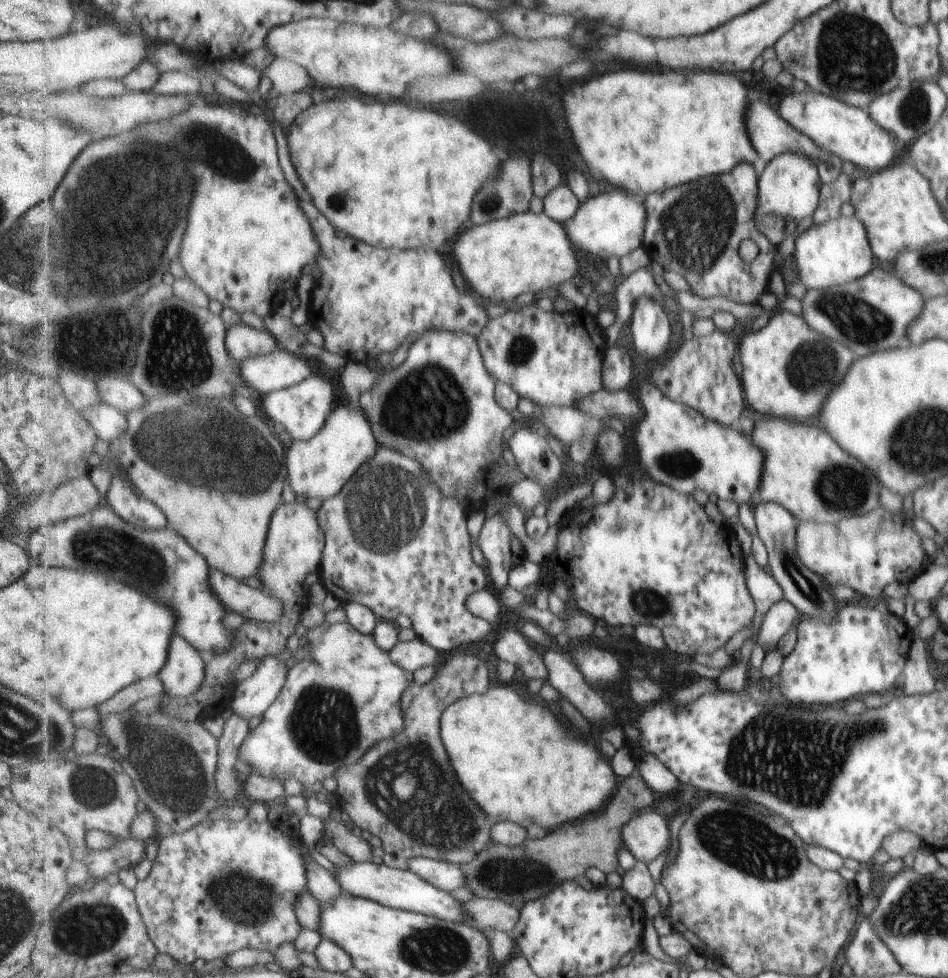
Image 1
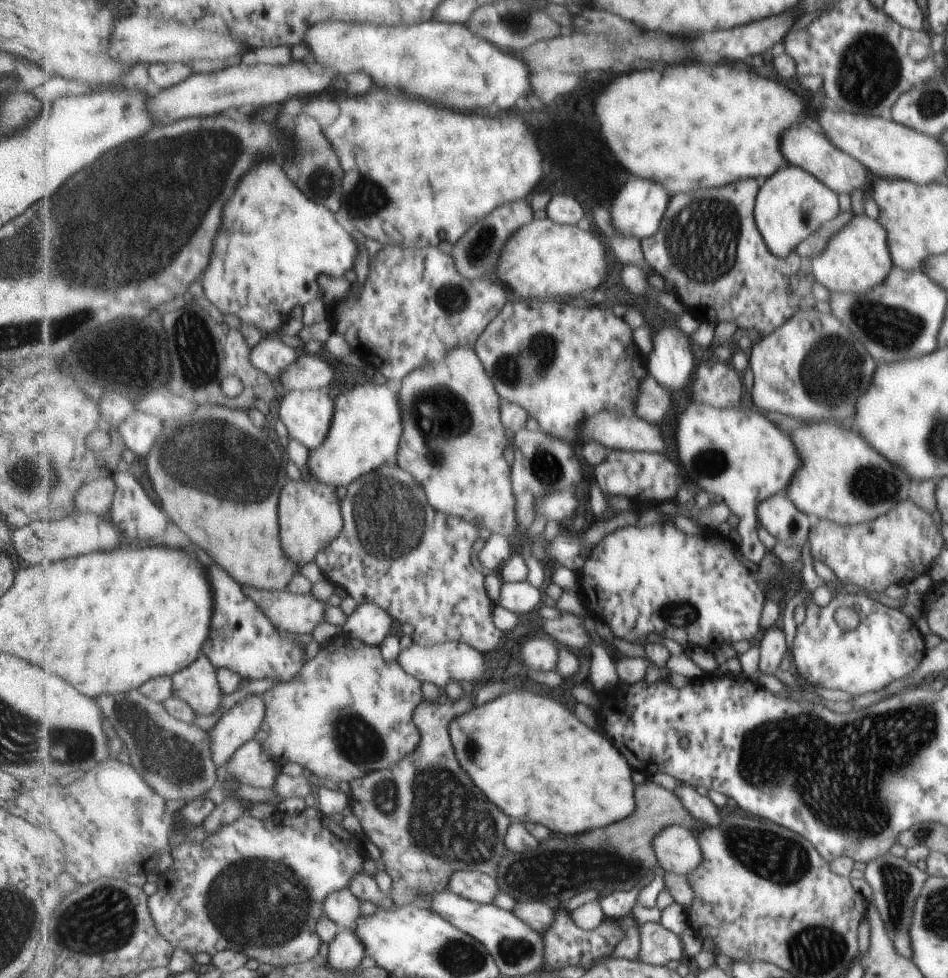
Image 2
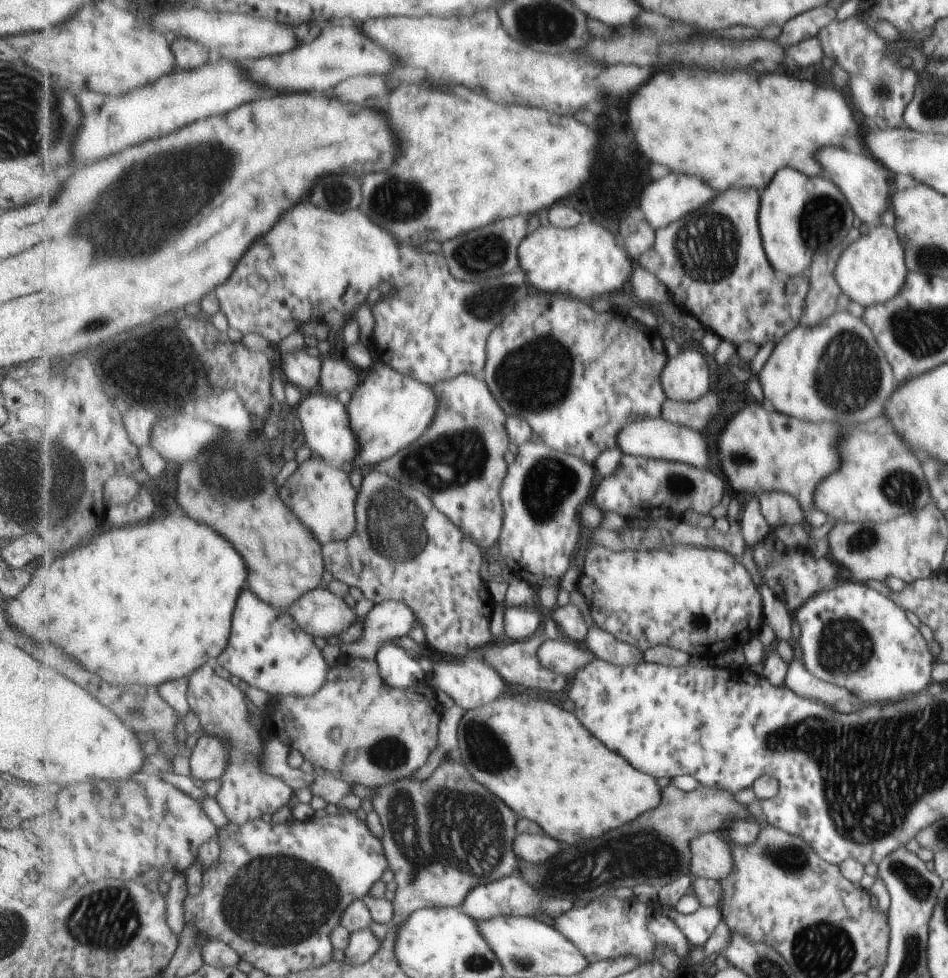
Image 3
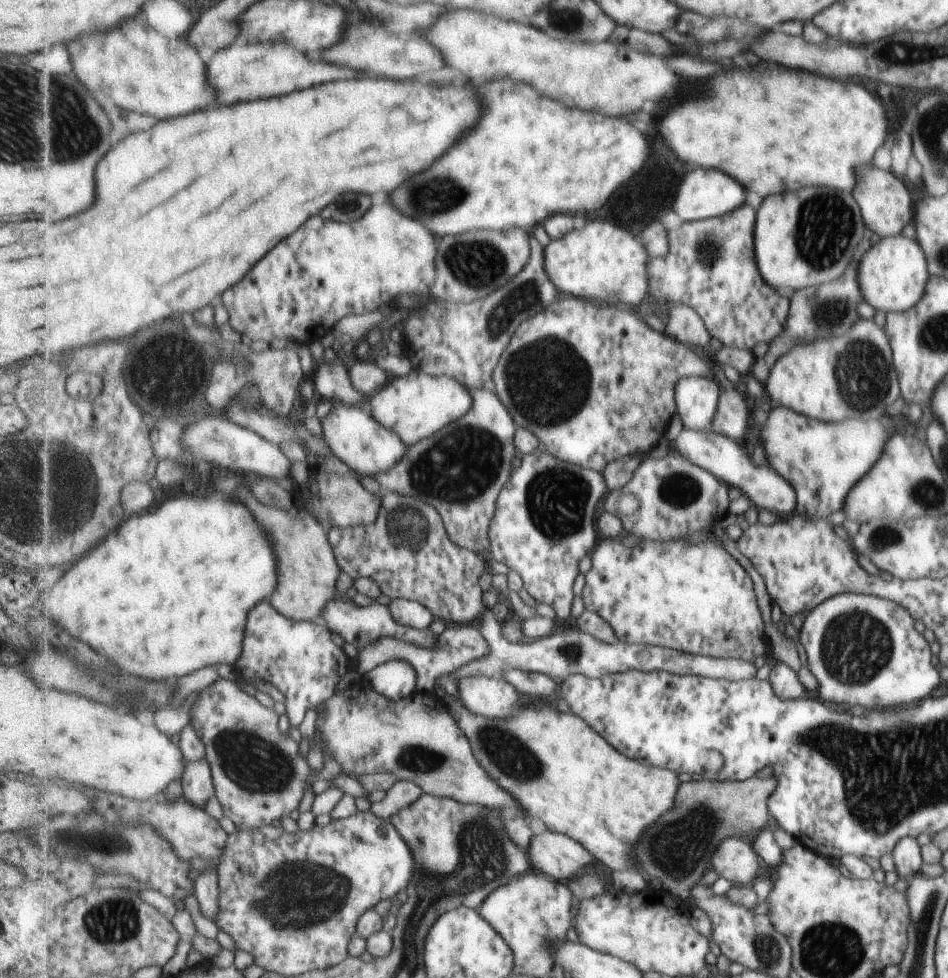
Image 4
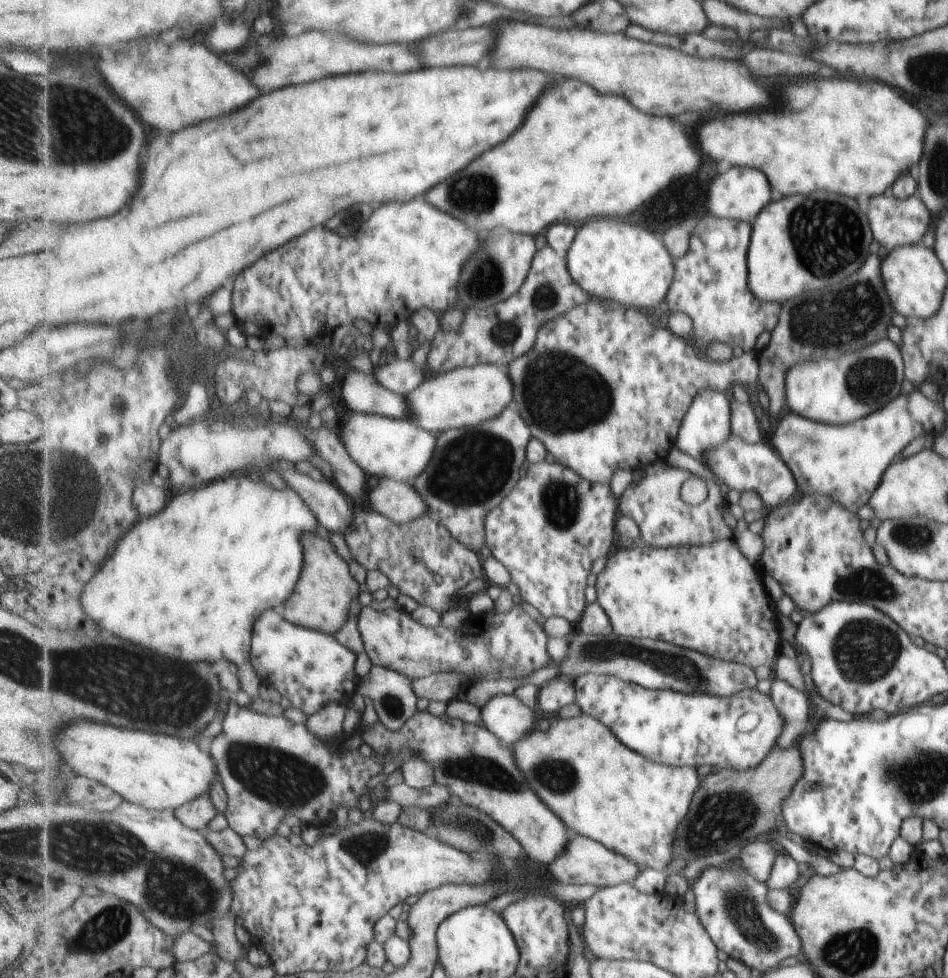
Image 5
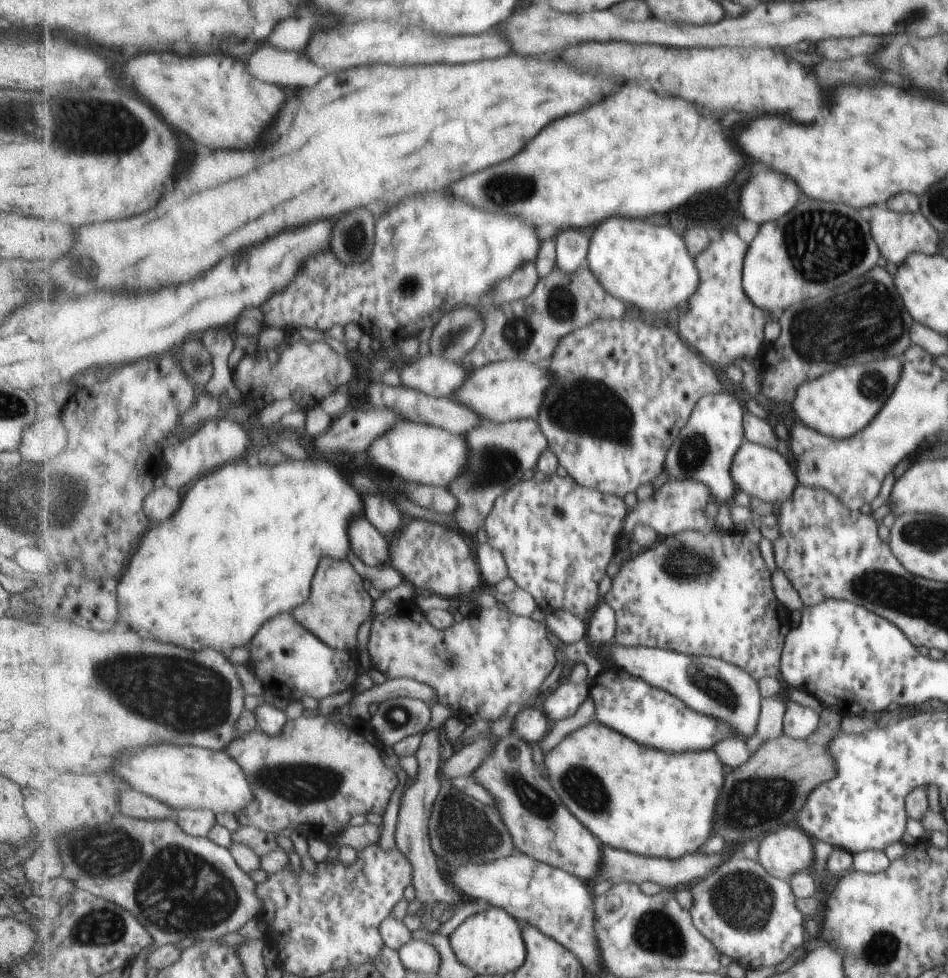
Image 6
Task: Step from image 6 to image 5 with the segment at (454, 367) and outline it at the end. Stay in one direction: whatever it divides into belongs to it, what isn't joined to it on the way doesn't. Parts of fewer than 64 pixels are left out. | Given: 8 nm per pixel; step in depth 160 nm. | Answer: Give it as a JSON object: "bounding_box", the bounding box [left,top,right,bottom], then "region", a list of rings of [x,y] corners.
{"bounding_box":[373,359,431,395],"region":[[[396,359],[391,363],[377,364],[373,370],[373,375],[381,386],[402,395],[423,384],[429,374],[431,372],[426,366],[411,364],[408,359],[406,361]]]}

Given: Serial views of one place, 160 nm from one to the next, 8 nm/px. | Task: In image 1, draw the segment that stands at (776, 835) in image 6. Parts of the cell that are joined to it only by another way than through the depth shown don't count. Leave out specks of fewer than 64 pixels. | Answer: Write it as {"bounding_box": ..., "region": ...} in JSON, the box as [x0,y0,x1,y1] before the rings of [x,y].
{"bounding_box":[625,810,669,864],"region":[[[649,810],[640,812],[639,816],[629,820],[629,824],[625,824],[625,846],[628,846],[636,861],[649,864],[663,852],[669,852],[669,823],[669,818]]]}

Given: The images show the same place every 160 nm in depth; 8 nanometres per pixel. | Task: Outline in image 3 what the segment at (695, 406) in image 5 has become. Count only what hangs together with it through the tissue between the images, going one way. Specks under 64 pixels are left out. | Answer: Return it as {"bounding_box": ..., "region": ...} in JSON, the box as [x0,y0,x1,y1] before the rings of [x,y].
{"bounding_box":[661,348,709,403],"region":[[[695,348],[682,349],[681,354],[669,358],[661,374],[661,383],[668,399],[689,403],[705,398],[709,388],[705,356]]]}

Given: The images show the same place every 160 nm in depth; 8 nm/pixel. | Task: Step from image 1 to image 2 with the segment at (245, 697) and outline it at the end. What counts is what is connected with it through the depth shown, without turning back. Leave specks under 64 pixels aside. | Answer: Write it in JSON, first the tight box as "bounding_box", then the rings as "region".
{"bounding_box":[209,694,266,765],"region":[[[264,694],[247,696],[231,707],[209,730],[216,765],[226,765],[239,746],[256,738],[266,715]]]}

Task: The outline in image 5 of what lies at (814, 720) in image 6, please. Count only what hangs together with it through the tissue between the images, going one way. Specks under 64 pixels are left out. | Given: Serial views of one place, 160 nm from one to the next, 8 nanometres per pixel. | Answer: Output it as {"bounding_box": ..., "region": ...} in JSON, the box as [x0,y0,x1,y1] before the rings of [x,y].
{"bounding_box":[769,677,809,750],"region":[[[777,677],[770,680],[769,695],[777,712],[784,720],[782,731],[775,740],[775,746],[778,750],[787,750],[799,735],[805,734],[809,698],[806,692],[793,688]]]}

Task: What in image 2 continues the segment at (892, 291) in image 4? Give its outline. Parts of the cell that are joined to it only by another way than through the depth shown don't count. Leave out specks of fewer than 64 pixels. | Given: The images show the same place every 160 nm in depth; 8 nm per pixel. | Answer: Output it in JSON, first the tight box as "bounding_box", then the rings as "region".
{"bounding_box":[810,212,893,294],"region":[[[840,212],[839,215],[825,221],[821,232],[815,234],[823,240],[822,253],[810,260],[811,275],[828,291],[863,294],[880,286],[893,268],[887,250],[885,231],[877,220],[866,215],[853,216],[852,212]]]}

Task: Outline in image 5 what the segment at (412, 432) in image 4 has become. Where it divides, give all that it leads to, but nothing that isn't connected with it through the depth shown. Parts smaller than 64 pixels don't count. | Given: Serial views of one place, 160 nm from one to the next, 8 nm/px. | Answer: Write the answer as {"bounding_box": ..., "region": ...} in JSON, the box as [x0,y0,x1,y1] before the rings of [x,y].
{"bounding_box":[405,365,515,434],"region":[[[503,365],[461,367],[446,373],[431,373],[423,384],[405,396],[408,418],[418,427],[441,434],[449,429],[475,427],[498,417],[515,400],[511,370]]]}

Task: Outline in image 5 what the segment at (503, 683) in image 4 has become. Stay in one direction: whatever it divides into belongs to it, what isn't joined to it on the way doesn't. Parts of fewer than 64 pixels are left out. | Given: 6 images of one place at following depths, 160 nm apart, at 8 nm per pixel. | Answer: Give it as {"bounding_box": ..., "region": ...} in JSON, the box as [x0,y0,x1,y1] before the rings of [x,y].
{"bounding_box":[481,693,535,747],"region":[[[514,693],[491,697],[481,708],[481,719],[485,727],[509,747],[535,729],[533,710],[519,701]]]}

